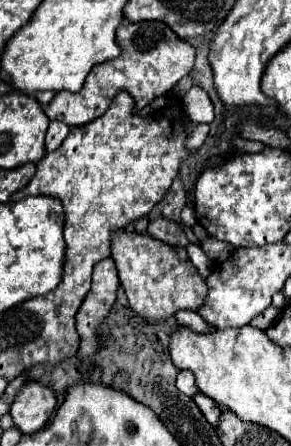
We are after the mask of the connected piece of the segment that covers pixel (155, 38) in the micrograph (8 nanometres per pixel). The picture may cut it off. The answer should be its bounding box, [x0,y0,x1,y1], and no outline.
[45,20,195,126]

